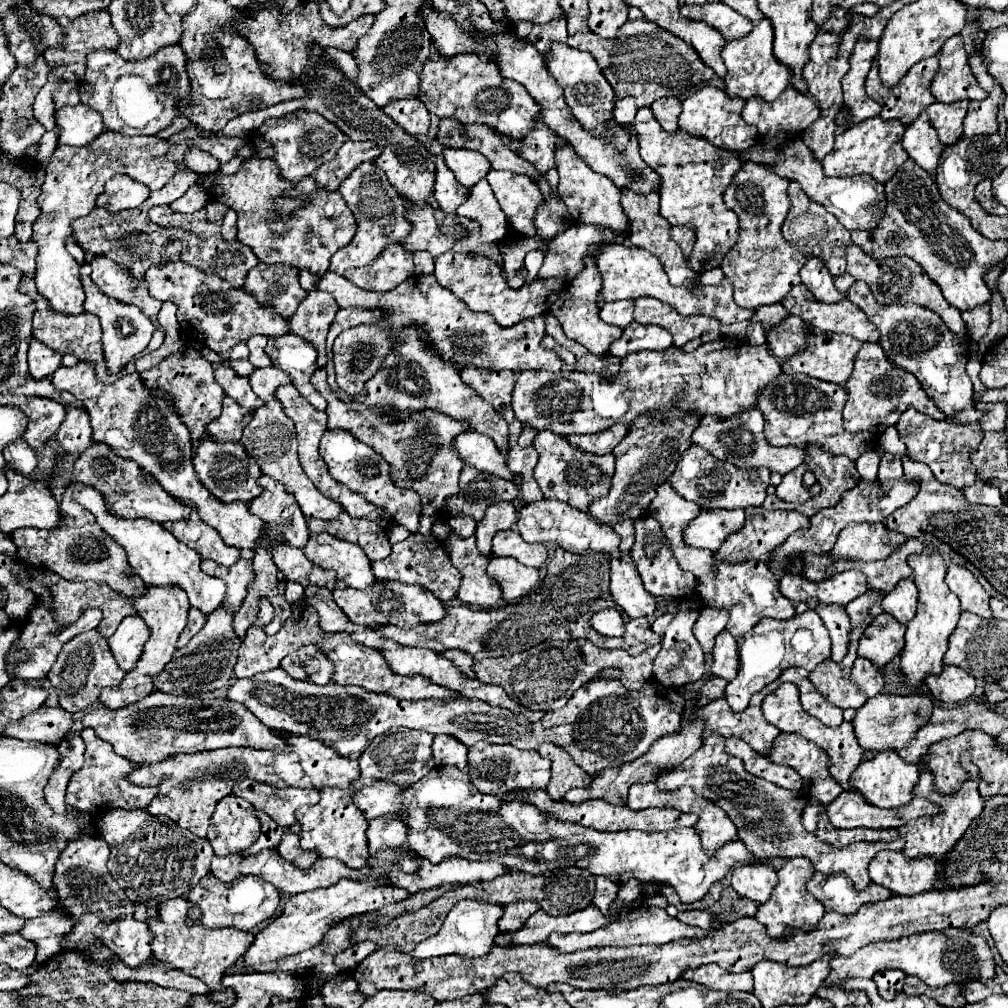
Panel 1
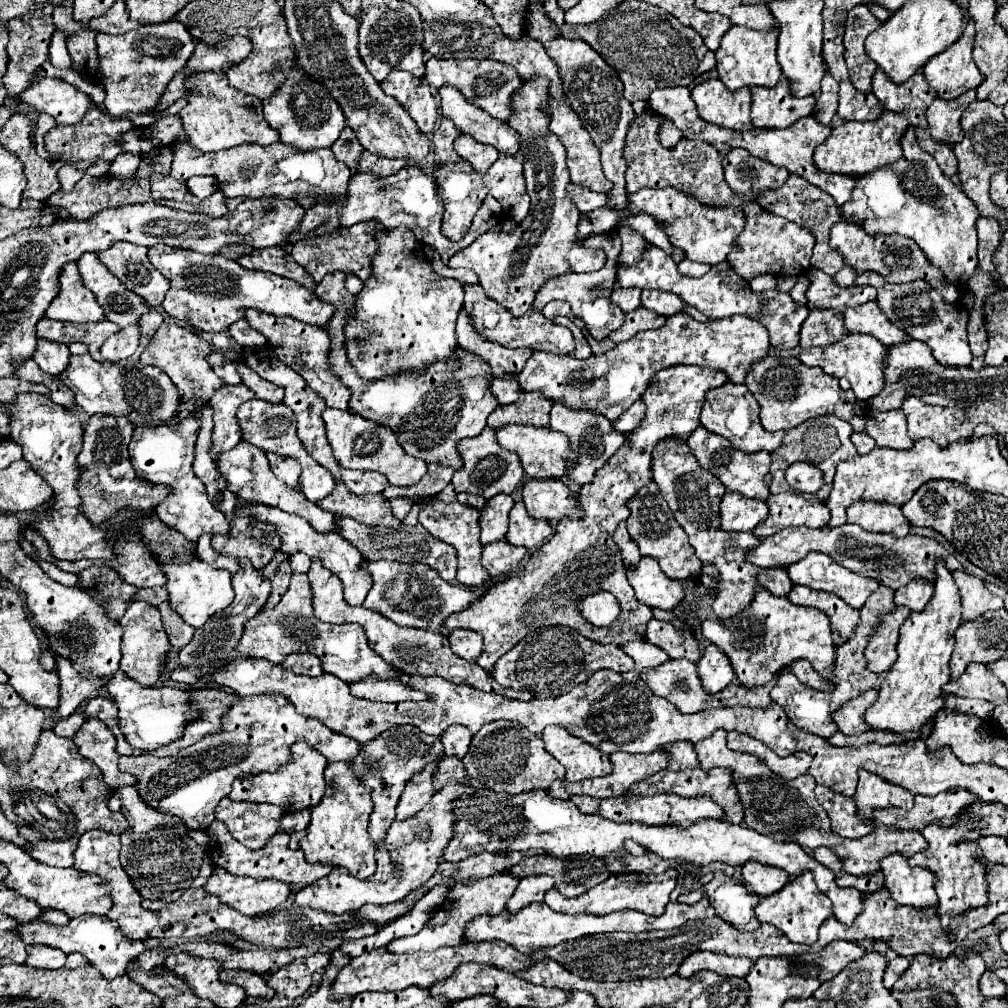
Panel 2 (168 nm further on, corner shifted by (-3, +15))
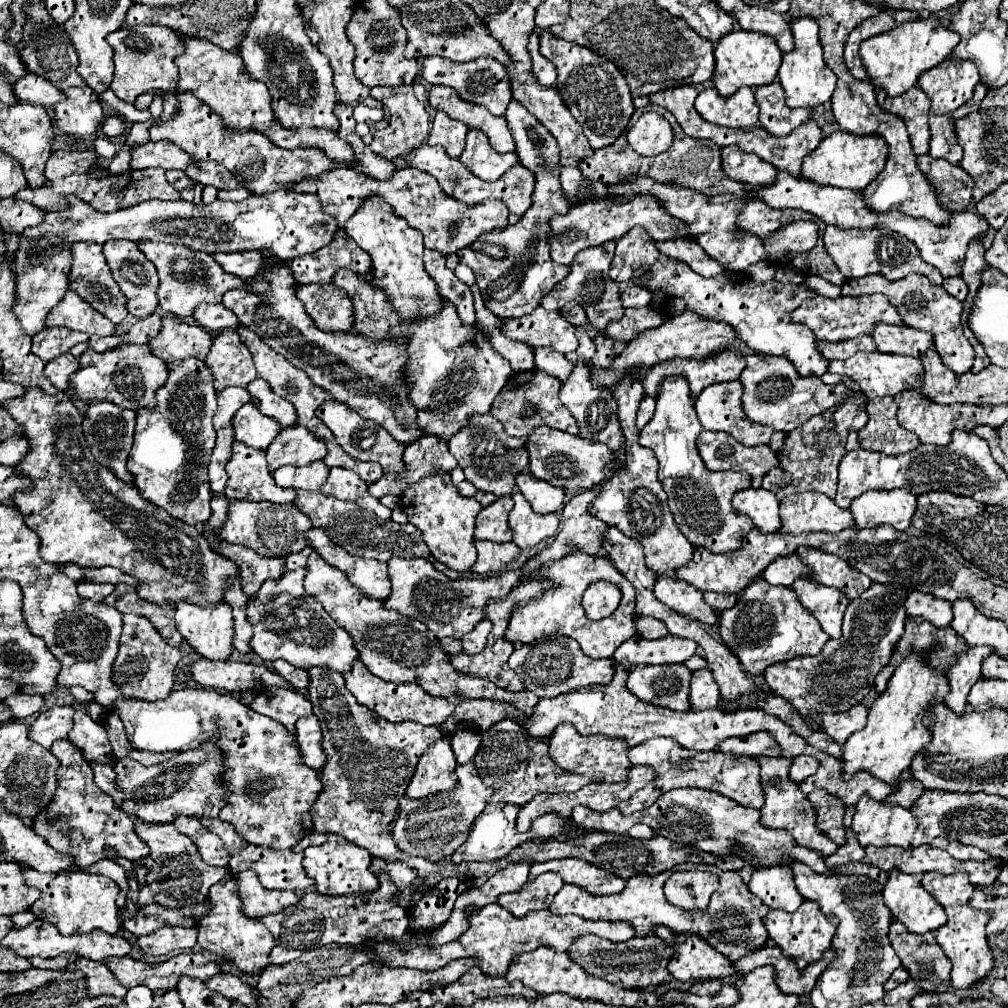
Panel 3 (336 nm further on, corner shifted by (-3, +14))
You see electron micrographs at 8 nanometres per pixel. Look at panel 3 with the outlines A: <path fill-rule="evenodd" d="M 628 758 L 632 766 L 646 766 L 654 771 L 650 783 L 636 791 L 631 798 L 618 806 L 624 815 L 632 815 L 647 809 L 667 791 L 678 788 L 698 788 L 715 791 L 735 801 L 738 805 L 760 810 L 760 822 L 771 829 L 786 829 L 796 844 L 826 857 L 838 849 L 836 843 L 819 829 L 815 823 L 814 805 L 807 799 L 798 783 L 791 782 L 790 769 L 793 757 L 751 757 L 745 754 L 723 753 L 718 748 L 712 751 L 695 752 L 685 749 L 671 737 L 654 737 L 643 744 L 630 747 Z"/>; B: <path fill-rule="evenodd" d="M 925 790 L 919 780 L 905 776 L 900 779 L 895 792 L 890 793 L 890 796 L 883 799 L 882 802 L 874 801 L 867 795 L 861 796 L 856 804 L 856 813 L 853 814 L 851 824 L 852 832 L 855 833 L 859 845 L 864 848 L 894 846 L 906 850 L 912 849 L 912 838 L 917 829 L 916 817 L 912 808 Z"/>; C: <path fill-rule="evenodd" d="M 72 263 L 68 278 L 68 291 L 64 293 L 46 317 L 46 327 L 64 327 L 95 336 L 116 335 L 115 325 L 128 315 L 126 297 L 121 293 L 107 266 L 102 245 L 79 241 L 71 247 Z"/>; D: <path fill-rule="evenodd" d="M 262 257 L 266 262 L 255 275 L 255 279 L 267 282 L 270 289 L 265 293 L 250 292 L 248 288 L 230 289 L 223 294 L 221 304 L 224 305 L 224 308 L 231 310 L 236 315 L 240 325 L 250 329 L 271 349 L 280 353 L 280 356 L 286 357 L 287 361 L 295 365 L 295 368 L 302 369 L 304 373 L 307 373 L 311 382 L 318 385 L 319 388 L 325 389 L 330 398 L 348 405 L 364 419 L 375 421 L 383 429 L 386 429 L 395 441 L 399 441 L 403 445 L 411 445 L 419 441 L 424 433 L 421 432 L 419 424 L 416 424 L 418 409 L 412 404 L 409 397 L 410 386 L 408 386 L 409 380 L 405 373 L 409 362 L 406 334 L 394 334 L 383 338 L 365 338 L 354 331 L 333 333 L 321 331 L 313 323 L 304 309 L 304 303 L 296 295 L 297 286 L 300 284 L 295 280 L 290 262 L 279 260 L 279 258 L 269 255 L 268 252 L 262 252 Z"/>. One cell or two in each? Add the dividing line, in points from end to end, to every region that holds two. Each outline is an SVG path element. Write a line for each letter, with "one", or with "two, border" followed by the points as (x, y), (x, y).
A: two, border (758, 758), (759, 779), (764, 796), (764, 803), (760, 810)
B: two, border (881, 802), (899, 804), (911, 810)
C: two, border (68, 290), (73, 290), (83, 300), (106, 316), (114, 325)
D: one

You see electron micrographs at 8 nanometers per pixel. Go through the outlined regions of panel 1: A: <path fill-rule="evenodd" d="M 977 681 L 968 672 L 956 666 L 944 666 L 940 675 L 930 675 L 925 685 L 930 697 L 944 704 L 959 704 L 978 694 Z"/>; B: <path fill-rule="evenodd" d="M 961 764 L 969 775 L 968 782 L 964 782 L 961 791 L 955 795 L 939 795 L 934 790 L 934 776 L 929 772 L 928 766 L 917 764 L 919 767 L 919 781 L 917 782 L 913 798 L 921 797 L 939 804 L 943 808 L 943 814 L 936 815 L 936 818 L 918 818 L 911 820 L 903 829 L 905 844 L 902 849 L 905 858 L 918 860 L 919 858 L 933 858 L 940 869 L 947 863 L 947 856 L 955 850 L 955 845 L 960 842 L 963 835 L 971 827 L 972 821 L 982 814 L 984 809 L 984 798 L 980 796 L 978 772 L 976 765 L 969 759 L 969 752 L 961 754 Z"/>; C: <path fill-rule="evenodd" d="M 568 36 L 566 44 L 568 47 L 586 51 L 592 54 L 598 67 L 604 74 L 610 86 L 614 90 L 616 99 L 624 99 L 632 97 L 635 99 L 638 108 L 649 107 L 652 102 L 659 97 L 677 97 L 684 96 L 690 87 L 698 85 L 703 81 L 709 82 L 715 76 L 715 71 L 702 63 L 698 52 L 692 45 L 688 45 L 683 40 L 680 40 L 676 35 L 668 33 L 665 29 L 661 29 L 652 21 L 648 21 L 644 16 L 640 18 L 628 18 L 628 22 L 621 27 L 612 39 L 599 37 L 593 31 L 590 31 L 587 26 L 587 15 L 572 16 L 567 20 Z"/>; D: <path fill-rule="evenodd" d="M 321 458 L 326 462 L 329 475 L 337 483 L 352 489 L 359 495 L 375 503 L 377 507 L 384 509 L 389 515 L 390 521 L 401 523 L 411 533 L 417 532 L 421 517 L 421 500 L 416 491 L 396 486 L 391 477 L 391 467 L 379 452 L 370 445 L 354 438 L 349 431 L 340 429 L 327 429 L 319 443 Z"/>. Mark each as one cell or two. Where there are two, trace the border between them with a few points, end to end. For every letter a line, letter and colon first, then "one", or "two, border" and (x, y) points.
A: one
B: one
C: one
D: one

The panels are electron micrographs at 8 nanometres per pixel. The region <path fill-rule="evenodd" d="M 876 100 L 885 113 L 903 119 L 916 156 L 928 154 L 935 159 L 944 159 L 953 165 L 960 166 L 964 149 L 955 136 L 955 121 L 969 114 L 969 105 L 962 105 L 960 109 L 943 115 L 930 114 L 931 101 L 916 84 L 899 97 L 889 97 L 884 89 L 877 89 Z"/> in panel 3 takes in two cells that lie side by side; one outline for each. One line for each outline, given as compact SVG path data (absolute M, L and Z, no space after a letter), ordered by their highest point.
M916 84L899 97L889 97L884 89L877 89L876 100L885 113L903 119L915 155L928 154L931 101L925 92Z
M962 105L960 109L943 115L930 114L928 119L930 129L928 155L960 166L964 149L959 145L955 136L955 121L968 114L969 105Z

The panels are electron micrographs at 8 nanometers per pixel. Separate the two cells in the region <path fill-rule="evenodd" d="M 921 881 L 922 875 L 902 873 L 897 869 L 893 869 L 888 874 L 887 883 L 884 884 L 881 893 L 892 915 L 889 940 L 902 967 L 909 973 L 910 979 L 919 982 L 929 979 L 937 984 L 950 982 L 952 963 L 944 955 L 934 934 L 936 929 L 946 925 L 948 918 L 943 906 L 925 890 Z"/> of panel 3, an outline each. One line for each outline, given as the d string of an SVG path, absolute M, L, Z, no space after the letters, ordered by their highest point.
M893 869L888 874L887 883L881 890L884 903L890 909L892 920L901 922L909 933L915 933L915 935L934 932L942 925L946 925L948 920L943 906L939 905L929 891L925 890L921 881L922 875L920 874L907 874Z
M892 920L889 940L902 963L902 967L909 973L910 979L916 979L916 981L919 982L929 979L929 981L937 984L950 982L952 963L948 960L947 956L944 955L941 945L937 943L934 932L915 935L915 933L909 933L901 922Z

